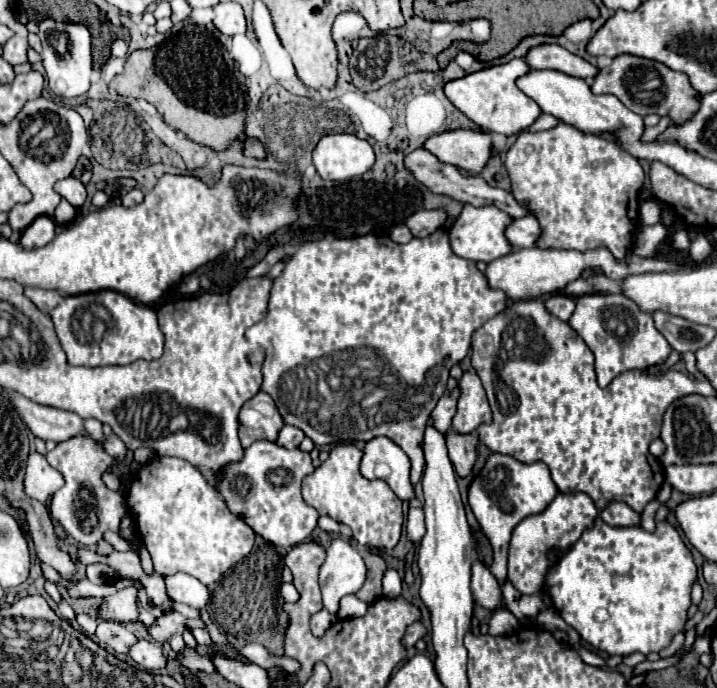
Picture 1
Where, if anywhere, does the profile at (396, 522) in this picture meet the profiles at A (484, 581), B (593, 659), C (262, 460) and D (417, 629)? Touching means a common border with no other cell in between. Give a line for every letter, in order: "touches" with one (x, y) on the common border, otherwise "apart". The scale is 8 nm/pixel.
A: apart
B: apart
C: touches (303, 496)
D: apart

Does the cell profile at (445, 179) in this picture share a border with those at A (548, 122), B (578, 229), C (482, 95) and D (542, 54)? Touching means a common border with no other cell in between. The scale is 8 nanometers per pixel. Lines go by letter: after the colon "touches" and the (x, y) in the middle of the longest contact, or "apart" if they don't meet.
A: apart
B: touches (519, 202)
C: apart
D: apart

